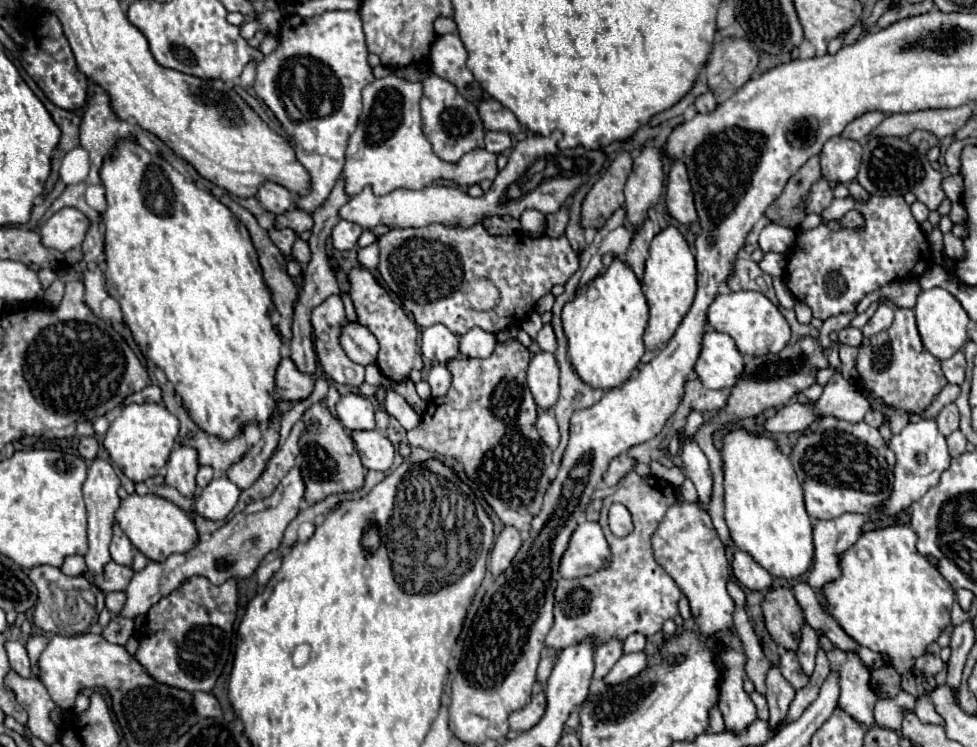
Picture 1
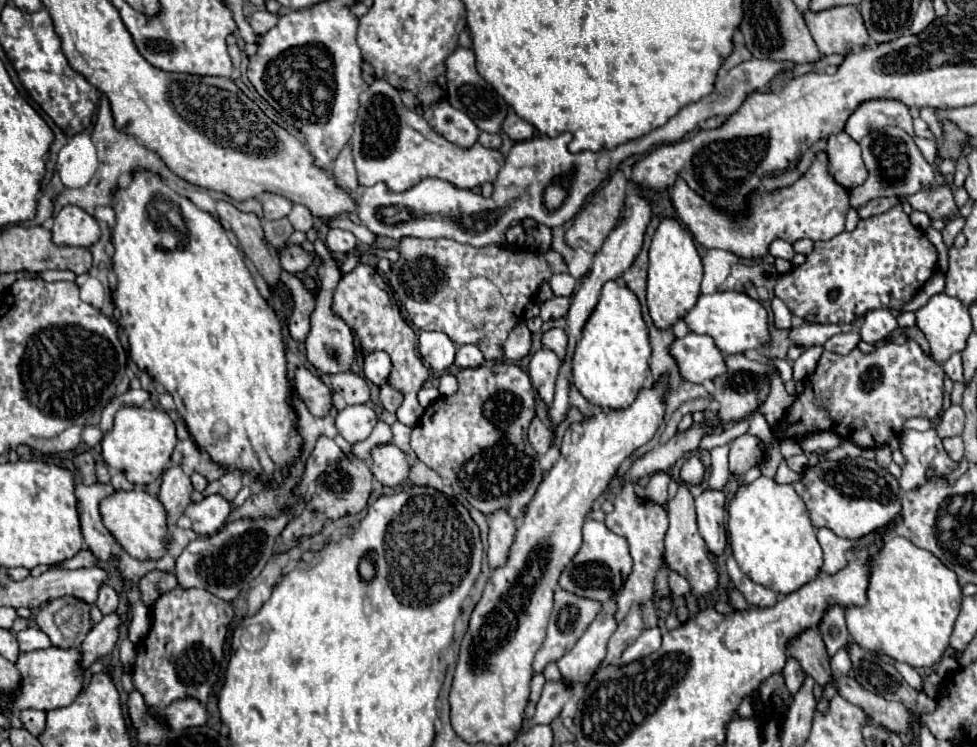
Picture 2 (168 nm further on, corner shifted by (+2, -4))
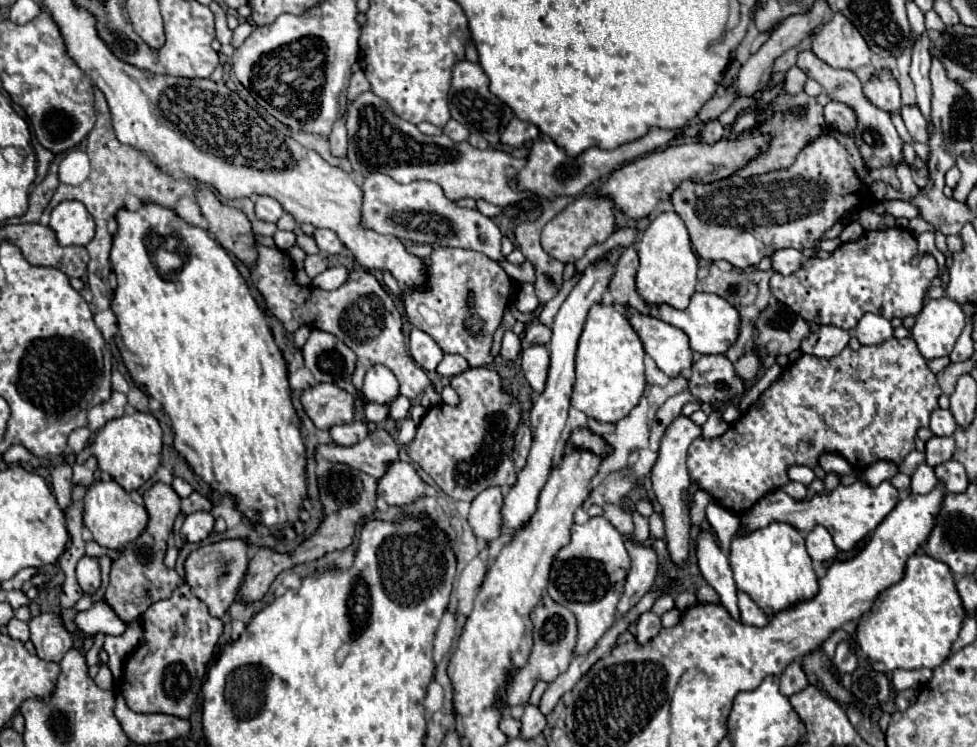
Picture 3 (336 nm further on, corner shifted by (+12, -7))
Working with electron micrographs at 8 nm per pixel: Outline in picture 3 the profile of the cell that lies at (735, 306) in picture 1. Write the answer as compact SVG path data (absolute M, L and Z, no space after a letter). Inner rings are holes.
M694 293L690 299L690 305L680 311L674 309L670 305L658 305L658 313L660 319L682 329L688 335L688 343L690 349L700 353L700 355L710 355L710 353L724 353L738 337L736 327L740 325L740 315L738 311L724 299L720 299L718 295L710 295L710 293Z

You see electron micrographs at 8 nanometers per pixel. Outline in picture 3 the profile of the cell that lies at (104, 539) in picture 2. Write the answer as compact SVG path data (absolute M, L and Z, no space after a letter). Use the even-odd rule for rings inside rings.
M58 465L58 467L52 469L52 491L56 495L60 509L64 509L64 507L68 507L68 503L72 503L70 479L72 479L72 467L70 465Z

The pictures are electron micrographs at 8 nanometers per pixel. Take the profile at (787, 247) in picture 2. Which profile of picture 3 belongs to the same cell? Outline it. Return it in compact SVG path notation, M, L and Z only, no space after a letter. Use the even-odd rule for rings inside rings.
M780 249L772 255L772 267L782 275L790 275L802 267L802 253L796 249Z

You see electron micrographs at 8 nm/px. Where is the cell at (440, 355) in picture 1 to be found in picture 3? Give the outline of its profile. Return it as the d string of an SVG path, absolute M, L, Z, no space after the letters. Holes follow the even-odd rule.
M416 327L410 331L410 355L426 371L434 371L440 359L444 357L438 343L428 333Z

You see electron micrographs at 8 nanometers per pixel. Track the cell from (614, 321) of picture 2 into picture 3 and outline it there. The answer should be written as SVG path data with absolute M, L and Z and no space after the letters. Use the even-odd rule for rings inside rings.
M594 305L578 343L572 407L600 423L616 423L638 405L644 389L644 347L640 337L632 331L628 319L612 305Z

